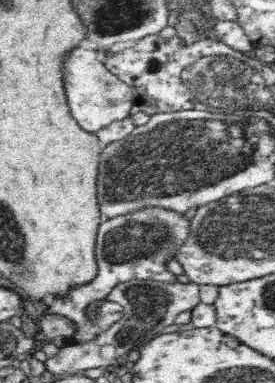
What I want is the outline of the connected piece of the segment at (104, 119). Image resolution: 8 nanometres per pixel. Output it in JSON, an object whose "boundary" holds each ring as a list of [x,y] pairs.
{"boundary":[[[78,45],[64,53],[62,61],[62,83],[72,117],[82,129],[97,133],[112,121],[120,121],[130,115],[131,107],[136,103],[135,93],[130,85],[124,83],[102,62],[102,52],[82,49]]]}

